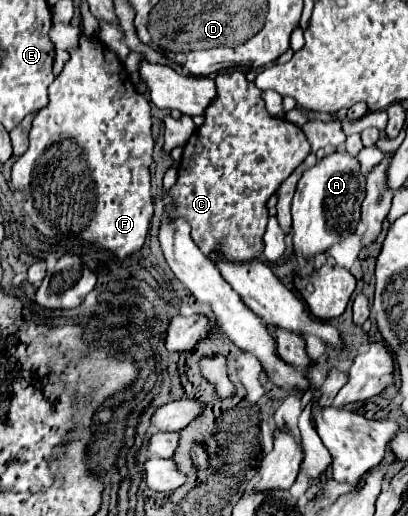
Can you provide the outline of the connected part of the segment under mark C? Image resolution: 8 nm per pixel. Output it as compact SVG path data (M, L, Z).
M232 70L232 72L222 72L214 78L216 82L216 98L210 102L208 110L204 112L204 122L202 126L196 130L196 134L192 134L192 138L186 142L184 146L184 154L182 154L182 160L180 160L180 166L178 166L178 180L176 184L168 190L170 198L172 198L172 210L168 210L168 218L184 218L190 228L192 228L192 240L196 242L196 246L200 248L200 252L204 252L204 256L210 258L212 250L216 246L222 246L220 248L220 254L224 254L224 258L228 258L228 262L250 262L250 260L256 260L262 256L262 250L264 250L264 242L262 242L262 236L266 232L266 224L268 224L268 208L266 208L266 202L268 198L278 190L278 186L296 170L296 166L300 166L304 162L304 158L310 154L310 144L302 132L302 128L298 128L296 124L288 122L286 118L280 118L280 116L270 116L268 110L264 108L264 100L262 100L262 90L256 88L254 82L248 82L246 80L246 74L240 72L240 70Z

